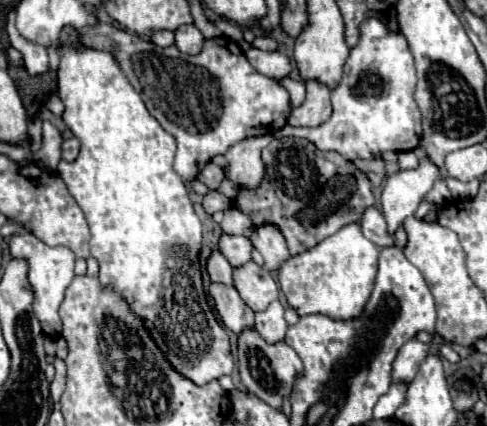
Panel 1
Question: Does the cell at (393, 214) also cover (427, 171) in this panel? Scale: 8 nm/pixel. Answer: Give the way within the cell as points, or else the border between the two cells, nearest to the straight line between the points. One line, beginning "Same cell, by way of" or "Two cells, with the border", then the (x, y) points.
Same cell, by way of (408, 194)

